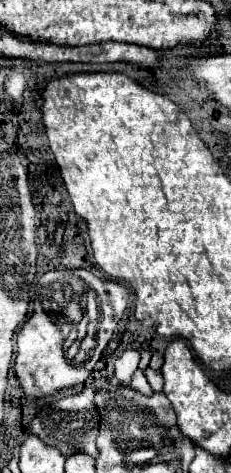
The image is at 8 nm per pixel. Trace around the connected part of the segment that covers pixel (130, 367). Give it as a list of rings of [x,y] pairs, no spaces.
[[[127,350],[127,352],[123,352],[117,358],[117,362],[115,362],[115,376],[117,376],[117,380],[119,380],[121,386],[129,386],[131,384],[131,378],[133,378],[133,374],[137,370],[139,358],[141,356],[135,350]]]

